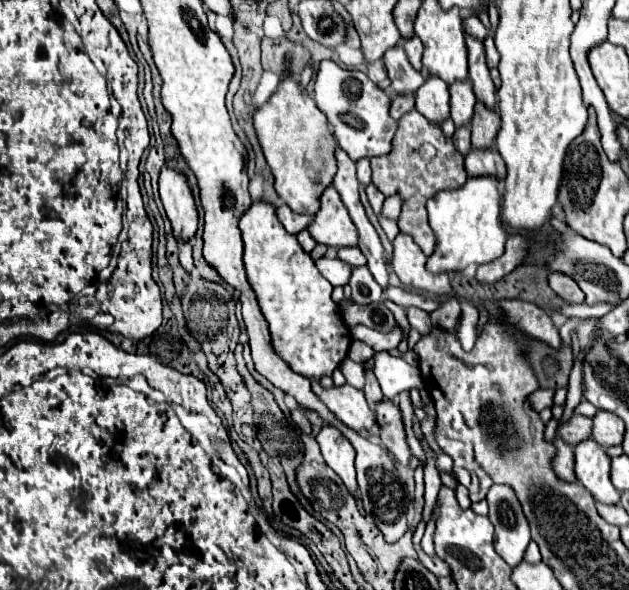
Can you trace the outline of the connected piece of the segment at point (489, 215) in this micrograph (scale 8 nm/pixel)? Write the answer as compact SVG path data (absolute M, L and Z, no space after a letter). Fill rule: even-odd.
M468 178L464 186L456 190L442 190L428 200L430 228L436 236L436 248L428 258L426 266L432 274L458 272L470 264L488 264L500 254L504 254L506 232L500 222L500 204L498 204L498 182L496 178Z

